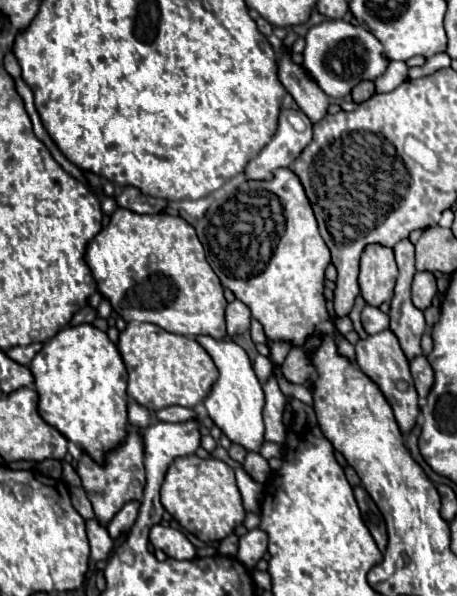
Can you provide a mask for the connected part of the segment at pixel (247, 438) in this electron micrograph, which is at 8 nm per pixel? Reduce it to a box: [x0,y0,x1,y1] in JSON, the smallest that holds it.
[196,336,264,452]

